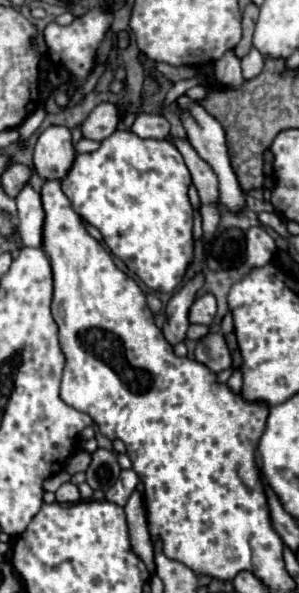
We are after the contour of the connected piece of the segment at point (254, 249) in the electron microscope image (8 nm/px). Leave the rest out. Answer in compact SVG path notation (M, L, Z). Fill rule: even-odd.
M250 227L246 231L246 263L248 267L262 267L272 261L276 251L274 239L262 227Z

